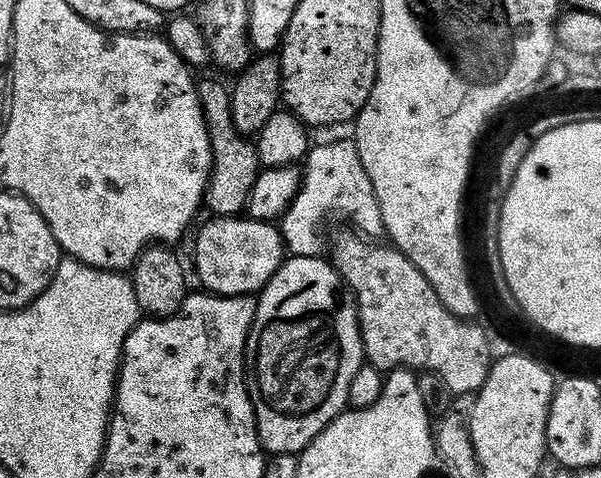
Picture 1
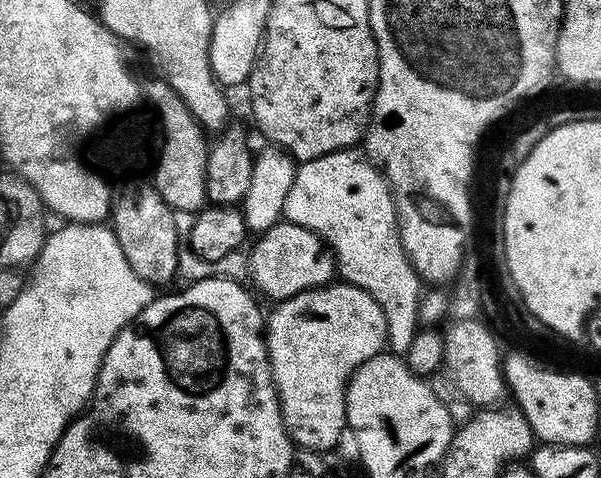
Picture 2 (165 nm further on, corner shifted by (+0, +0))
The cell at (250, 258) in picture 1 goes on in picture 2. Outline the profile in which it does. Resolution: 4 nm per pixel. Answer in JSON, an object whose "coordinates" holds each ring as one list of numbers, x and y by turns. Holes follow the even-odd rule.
{"coordinates":[[281,222,259,237,248,256,251,283,256,283,272,302,288,300,307,288,322,288,333,283,337,275,336,258,332,249,320,237,297,224]]}

